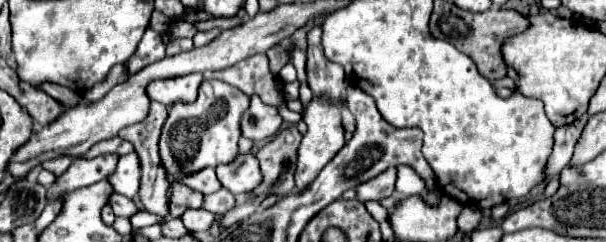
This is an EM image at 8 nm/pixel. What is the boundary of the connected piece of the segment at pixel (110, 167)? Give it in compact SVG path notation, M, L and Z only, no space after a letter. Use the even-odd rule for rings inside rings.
M106 154L96 158L74 158L70 168L48 190L48 200L56 200L62 192L72 192L108 178L110 172L114 172L118 158L120 158L118 154Z

